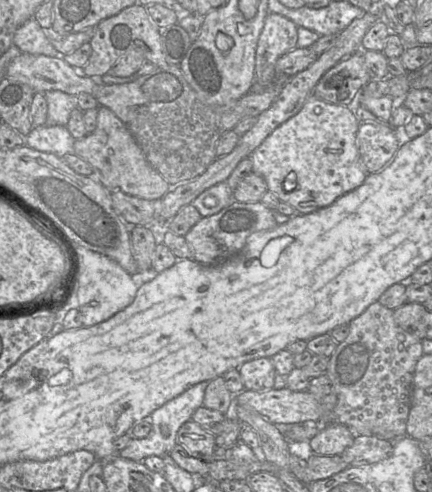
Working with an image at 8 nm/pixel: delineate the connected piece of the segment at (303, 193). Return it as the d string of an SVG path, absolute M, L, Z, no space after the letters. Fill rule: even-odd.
M313 94L300 111L278 126L251 153L253 172L262 176L270 192L291 205L297 214L309 214L333 204L363 184L368 176L362 162L356 135L360 123L352 106L362 105L375 116L390 121L393 99L390 96L358 97L349 106L323 101Z

